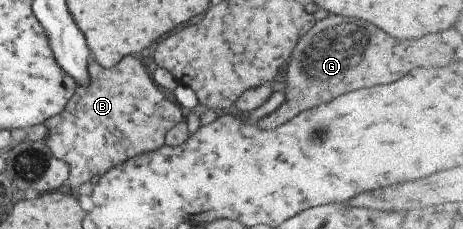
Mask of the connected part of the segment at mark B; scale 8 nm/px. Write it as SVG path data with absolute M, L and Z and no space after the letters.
M126 55L110 68L102 68L89 56L87 75L89 81L75 85L74 96L61 114L43 122L47 132L43 143L54 158L68 165L65 182L74 192L82 183L96 180L96 176L102 176L126 159L155 151L163 145L166 131L184 120L185 115L177 102L168 101L158 90L138 56Z

